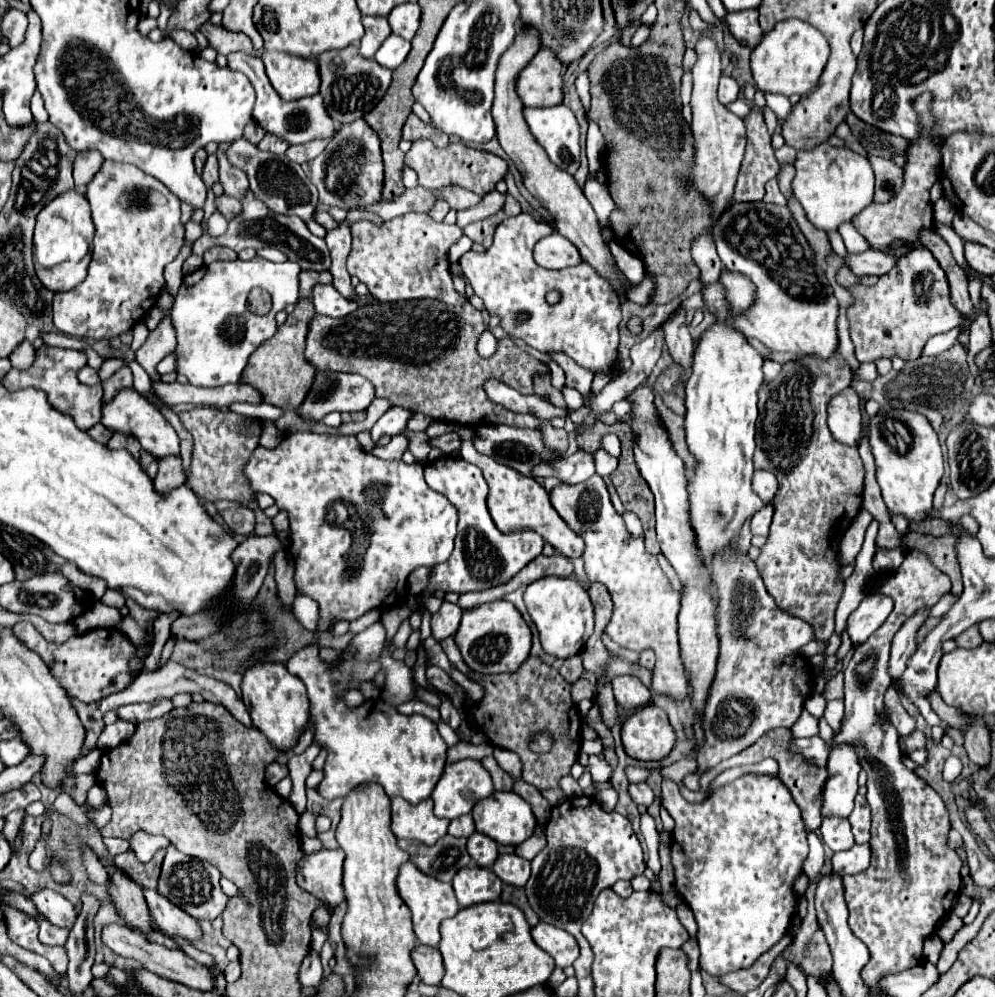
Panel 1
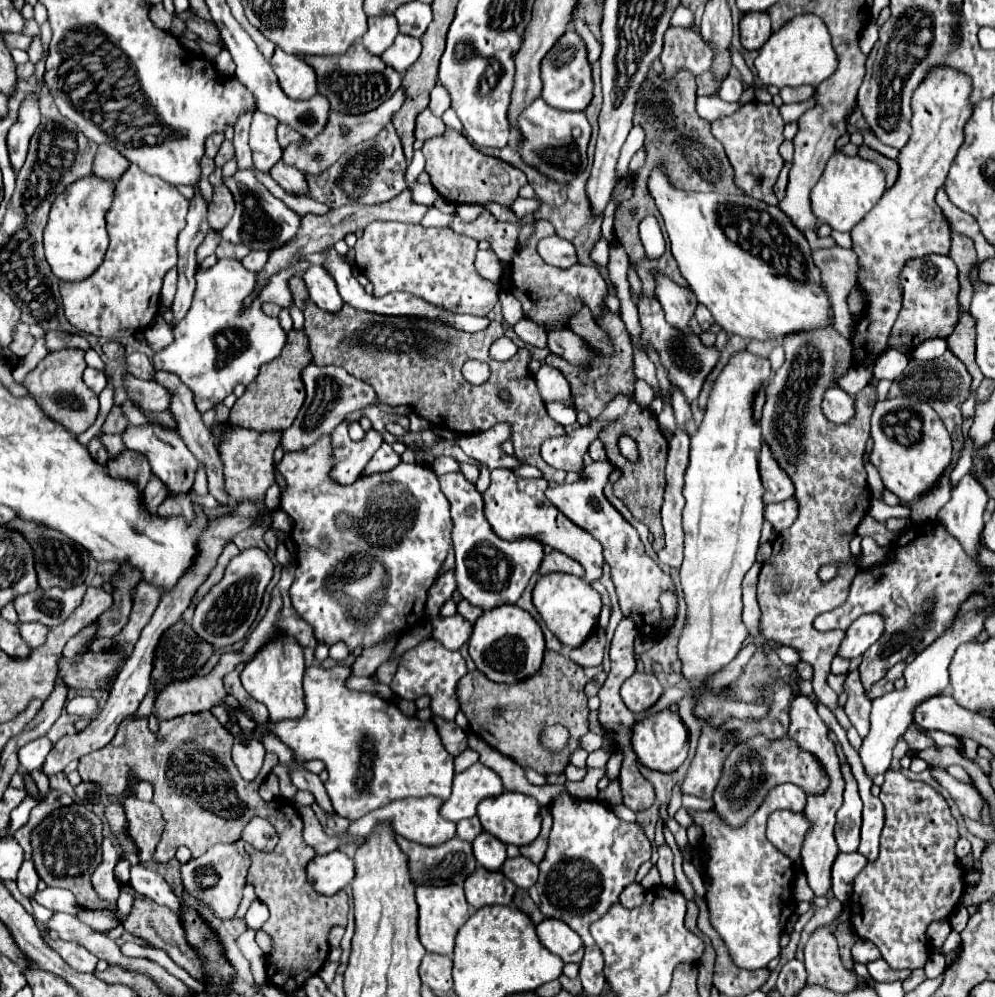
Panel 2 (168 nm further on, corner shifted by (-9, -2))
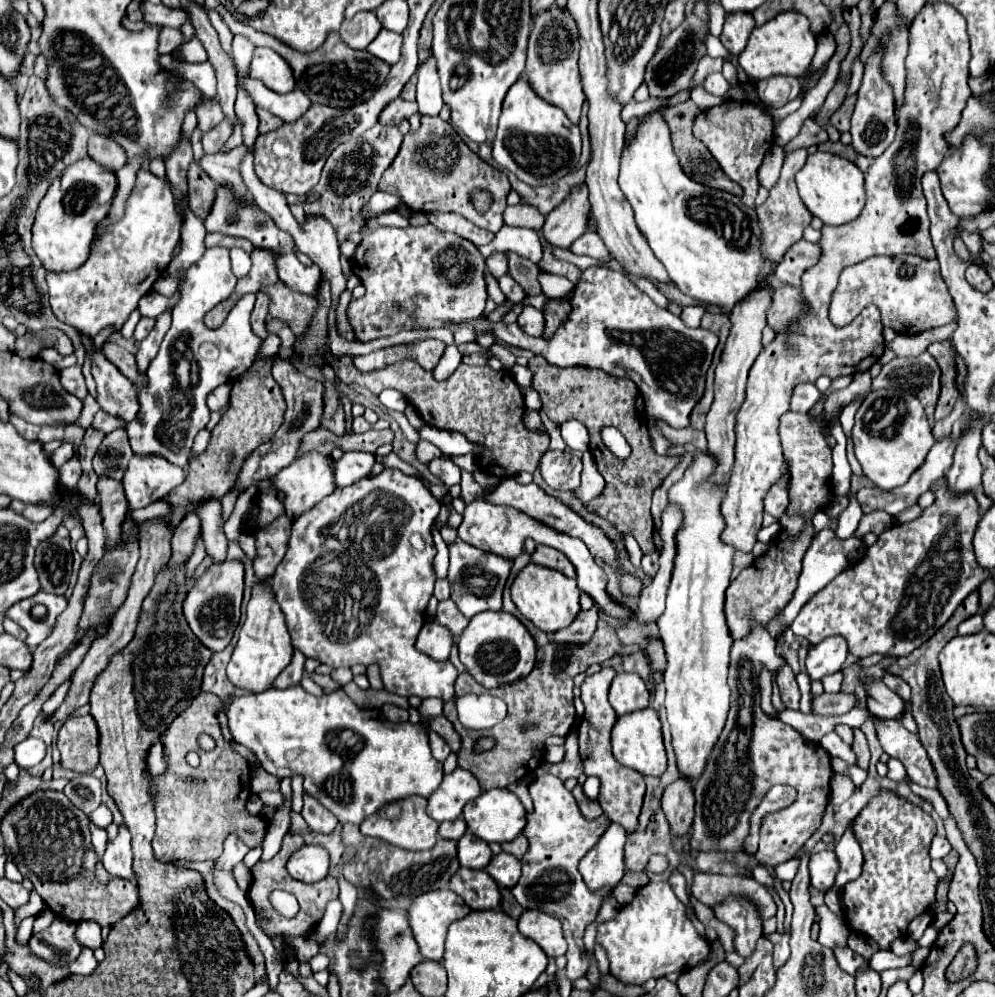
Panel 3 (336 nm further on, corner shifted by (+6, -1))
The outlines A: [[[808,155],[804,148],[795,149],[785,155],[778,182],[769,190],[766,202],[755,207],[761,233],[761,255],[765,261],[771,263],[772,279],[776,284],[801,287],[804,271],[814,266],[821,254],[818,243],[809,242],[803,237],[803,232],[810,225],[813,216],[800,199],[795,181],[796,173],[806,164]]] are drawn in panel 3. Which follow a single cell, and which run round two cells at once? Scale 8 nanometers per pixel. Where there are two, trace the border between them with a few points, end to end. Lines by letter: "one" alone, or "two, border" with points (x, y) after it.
A: two, border (803, 237), (798, 239), (783, 254), (773, 268)

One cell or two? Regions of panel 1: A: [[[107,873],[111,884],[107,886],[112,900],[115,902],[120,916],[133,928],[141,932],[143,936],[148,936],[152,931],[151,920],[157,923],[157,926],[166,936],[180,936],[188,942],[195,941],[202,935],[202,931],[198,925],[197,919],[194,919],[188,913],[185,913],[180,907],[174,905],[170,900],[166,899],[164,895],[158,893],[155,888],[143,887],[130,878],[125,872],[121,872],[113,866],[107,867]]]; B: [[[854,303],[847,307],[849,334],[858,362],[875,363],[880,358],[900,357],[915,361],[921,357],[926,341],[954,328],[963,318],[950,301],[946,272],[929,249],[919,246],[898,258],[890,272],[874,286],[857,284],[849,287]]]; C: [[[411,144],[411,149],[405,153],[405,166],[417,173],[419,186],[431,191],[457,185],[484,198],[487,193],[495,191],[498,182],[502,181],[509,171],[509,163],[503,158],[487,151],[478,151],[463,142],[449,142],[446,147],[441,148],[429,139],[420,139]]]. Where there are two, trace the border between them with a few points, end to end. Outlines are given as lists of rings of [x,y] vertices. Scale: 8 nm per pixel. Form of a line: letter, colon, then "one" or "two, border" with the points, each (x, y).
A: two, border (141, 886), (140, 890), (148, 907), (149, 914), (153, 918)
B: one
C: one

